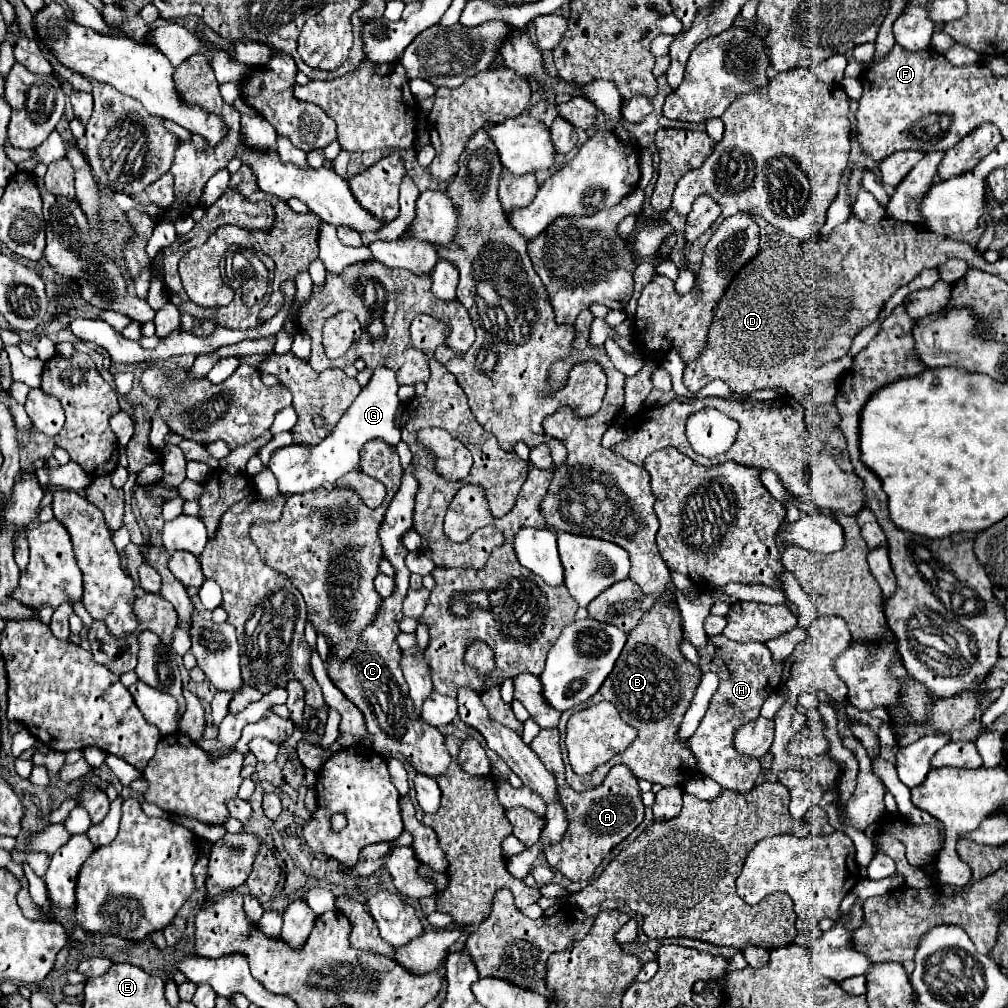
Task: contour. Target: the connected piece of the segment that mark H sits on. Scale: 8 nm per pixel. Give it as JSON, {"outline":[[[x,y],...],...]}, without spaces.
{"outline":[[[723,634],[709,636],[707,644],[699,648],[697,652],[699,652],[697,668],[701,670],[701,674],[715,672],[719,676],[719,688],[713,694],[709,708],[703,720],[699,722],[695,734],[687,742],[689,750],[693,752],[701,774],[715,780],[721,788],[745,794],[755,786],[761,766],[759,766],[759,760],[741,756],[733,748],[733,732],[739,726],[759,718],[759,710],[763,702],[779,688],[783,662],[773,660],[769,648],[763,642],[739,644],[739,642],[729,640]]]}

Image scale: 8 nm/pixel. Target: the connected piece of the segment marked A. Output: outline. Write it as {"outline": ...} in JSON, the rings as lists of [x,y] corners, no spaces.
{"outline":[[[557,728],[541,730],[531,742],[531,750],[539,756],[545,768],[549,768],[553,776],[557,776],[557,796],[561,804],[565,804],[565,810],[569,812],[569,836],[545,848],[543,854],[547,858],[547,864],[553,870],[565,874],[569,880],[589,880],[595,874],[595,868],[601,864],[601,860],[643,822],[645,806],[641,802],[637,778],[627,766],[613,766],[603,784],[599,784],[593,790],[575,792],[565,782],[565,766],[561,758]]]}

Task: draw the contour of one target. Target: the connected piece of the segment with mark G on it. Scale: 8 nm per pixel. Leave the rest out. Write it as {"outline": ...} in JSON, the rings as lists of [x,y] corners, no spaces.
{"outline":[[[375,368],[369,384],[359,392],[353,406],[339,420],[335,430],[317,446],[285,446],[271,456],[269,470],[275,474],[281,494],[301,494],[317,488],[333,488],[335,480],[343,474],[359,468],[359,450],[365,442],[381,438],[389,446],[397,446],[401,440],[401,430],[395,426],[395,412],[401,400],[397,400],[399,382],[391,368]]]}

